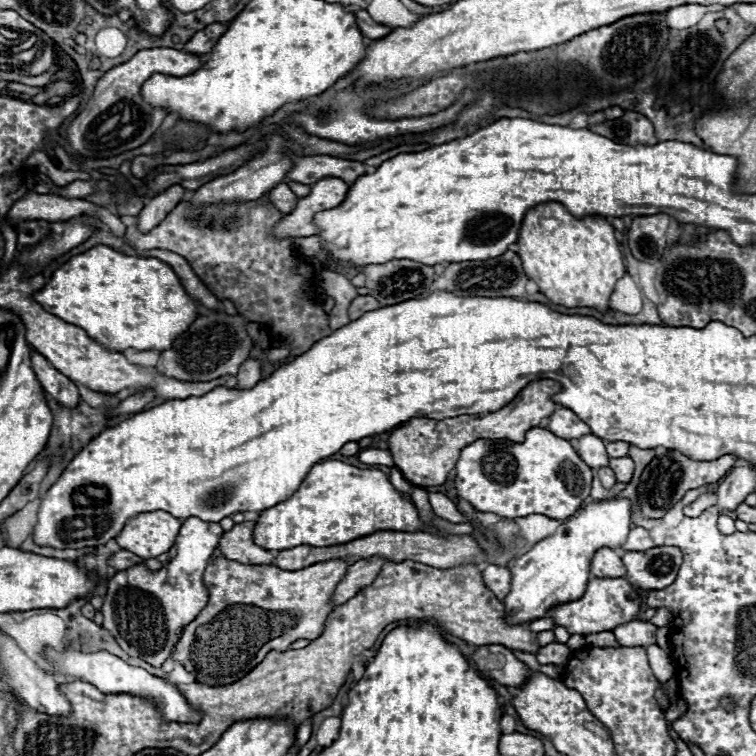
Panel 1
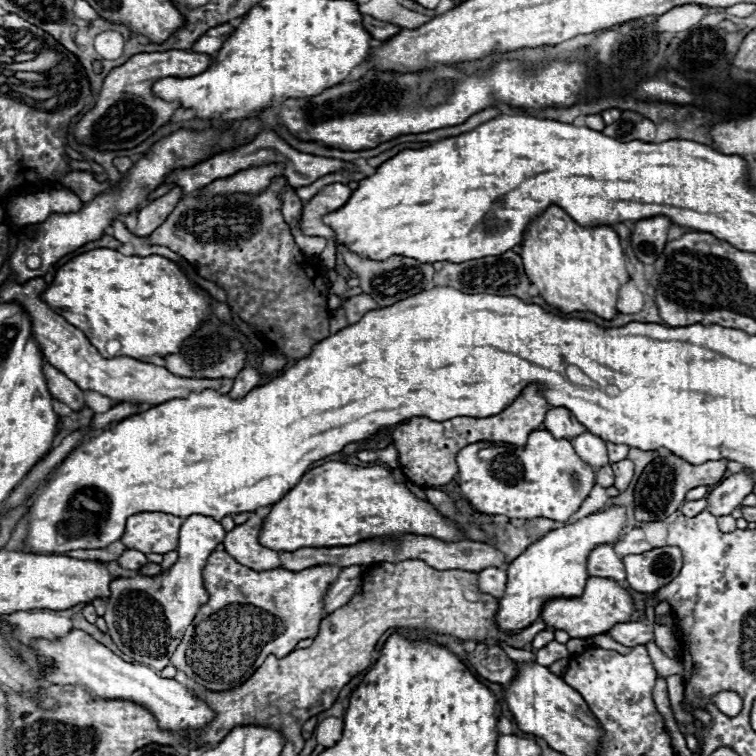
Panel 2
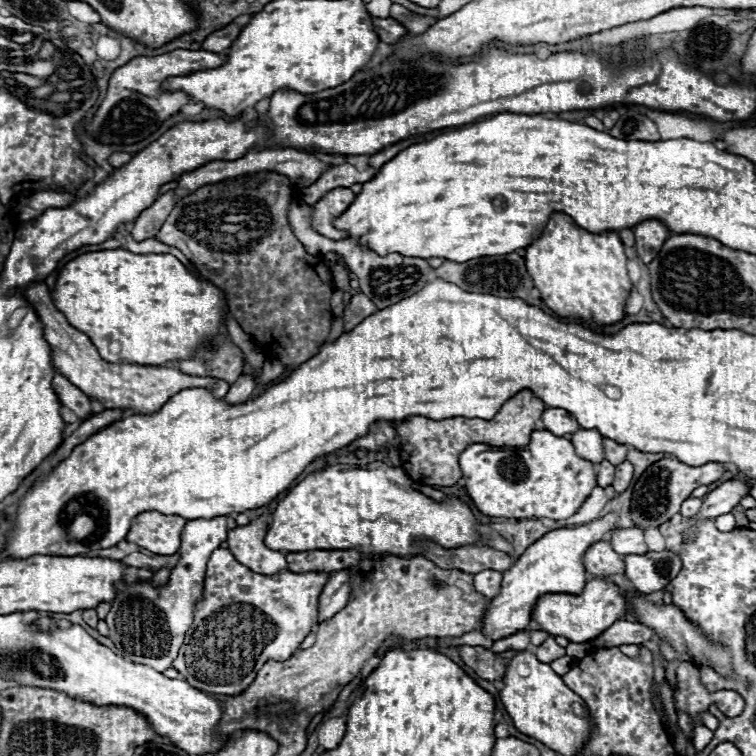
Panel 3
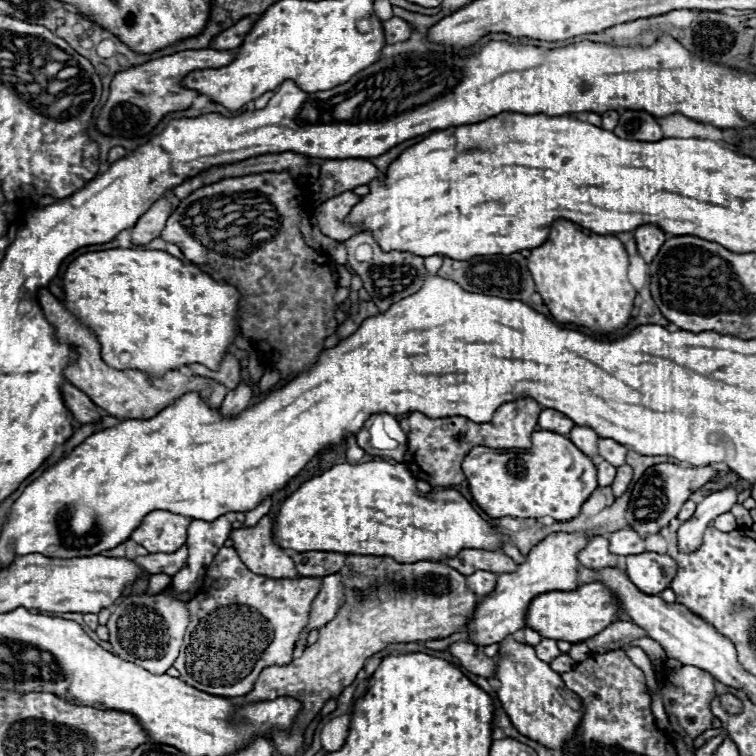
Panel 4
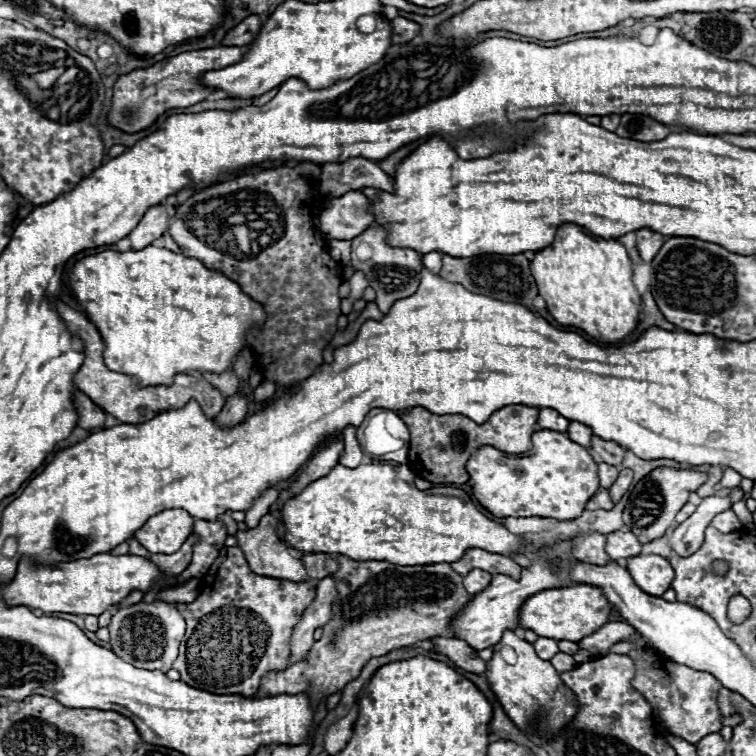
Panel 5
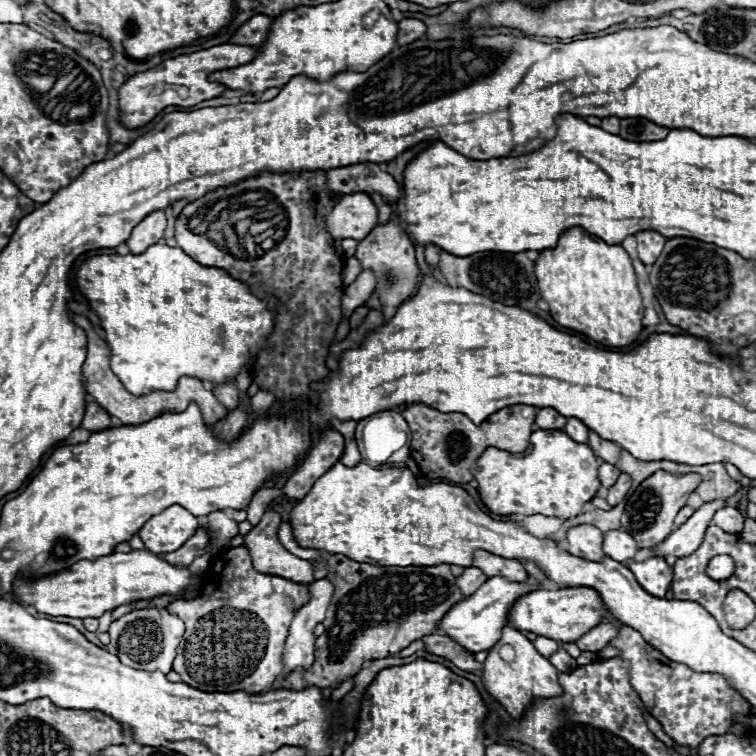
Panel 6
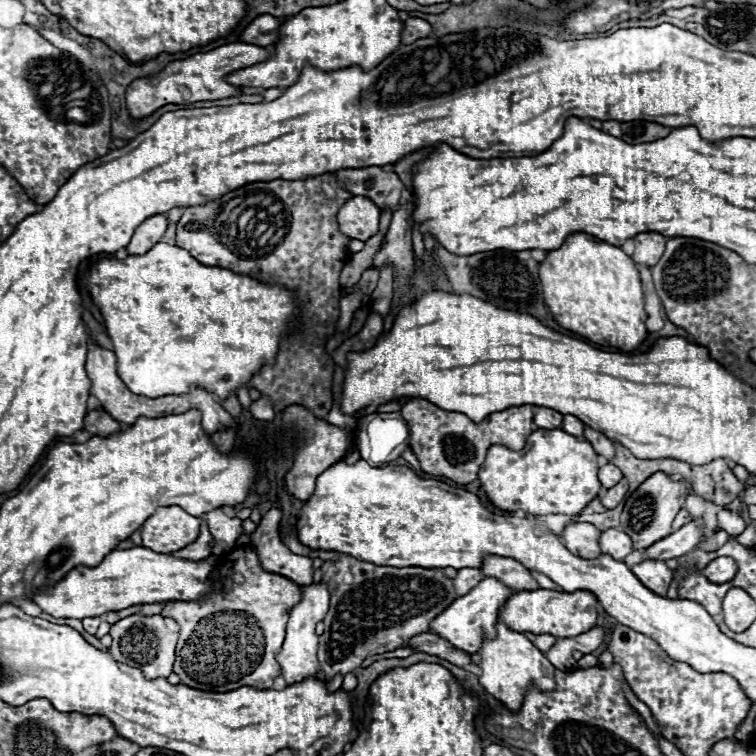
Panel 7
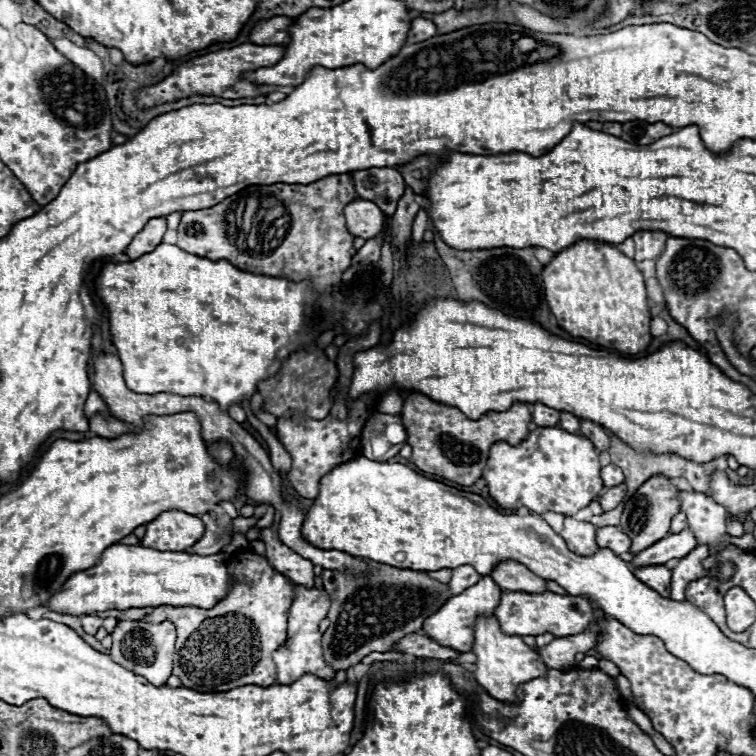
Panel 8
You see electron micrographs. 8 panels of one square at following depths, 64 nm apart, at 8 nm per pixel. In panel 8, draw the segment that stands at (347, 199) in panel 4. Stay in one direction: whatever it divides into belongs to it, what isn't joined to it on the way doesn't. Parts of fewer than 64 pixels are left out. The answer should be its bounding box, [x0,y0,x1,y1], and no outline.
[344,198,384,240]

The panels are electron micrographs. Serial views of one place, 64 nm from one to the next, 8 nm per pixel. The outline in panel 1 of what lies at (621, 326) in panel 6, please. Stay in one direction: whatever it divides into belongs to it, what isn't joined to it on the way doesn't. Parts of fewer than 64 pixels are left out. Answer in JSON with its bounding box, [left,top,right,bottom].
[518,202,626,312]

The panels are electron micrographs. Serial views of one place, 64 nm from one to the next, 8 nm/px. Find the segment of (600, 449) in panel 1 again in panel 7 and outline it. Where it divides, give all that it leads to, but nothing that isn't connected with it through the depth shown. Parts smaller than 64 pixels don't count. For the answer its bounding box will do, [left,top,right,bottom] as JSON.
[562,414,584,438]

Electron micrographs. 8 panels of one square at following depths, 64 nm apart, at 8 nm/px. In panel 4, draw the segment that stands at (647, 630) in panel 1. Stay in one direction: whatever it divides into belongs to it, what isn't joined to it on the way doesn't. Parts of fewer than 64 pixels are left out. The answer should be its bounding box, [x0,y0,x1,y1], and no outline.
[584,622,646,652]

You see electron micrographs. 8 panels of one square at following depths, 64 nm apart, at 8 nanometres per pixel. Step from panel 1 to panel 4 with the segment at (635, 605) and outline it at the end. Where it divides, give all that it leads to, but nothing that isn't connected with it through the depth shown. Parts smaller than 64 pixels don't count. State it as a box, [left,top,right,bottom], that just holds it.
[526,582,620,644]

